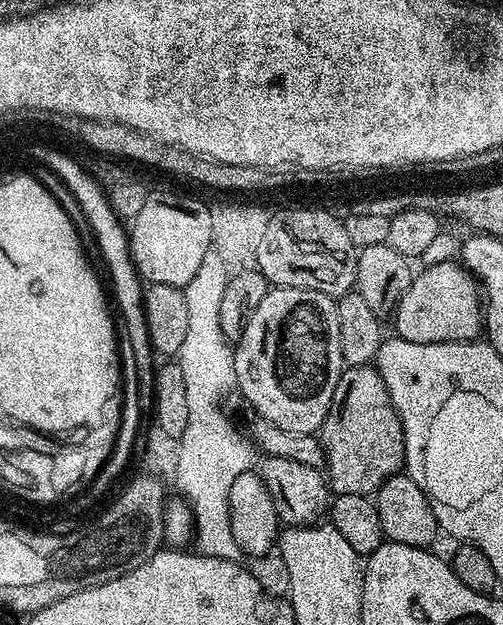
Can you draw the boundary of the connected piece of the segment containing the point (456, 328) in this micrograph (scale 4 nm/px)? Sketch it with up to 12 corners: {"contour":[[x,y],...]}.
{"contour":[[456,261],[418,273],[396,337],[468,342],[483,330],[479,283]]}

